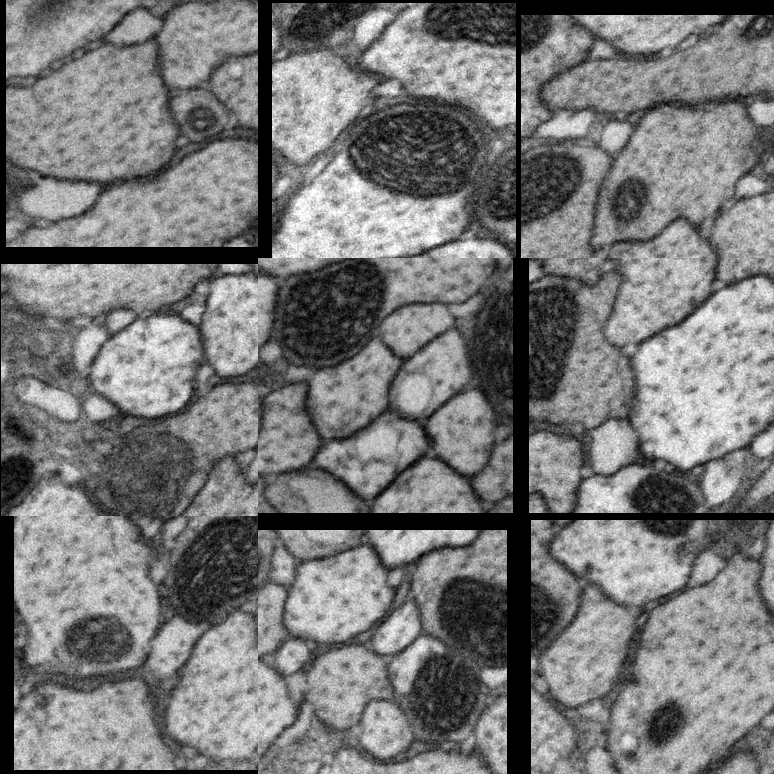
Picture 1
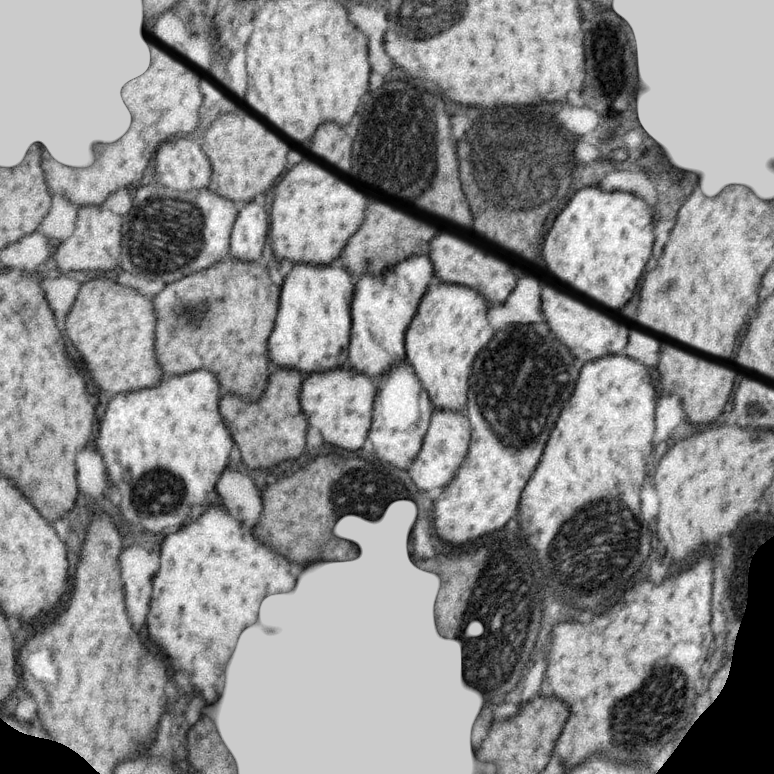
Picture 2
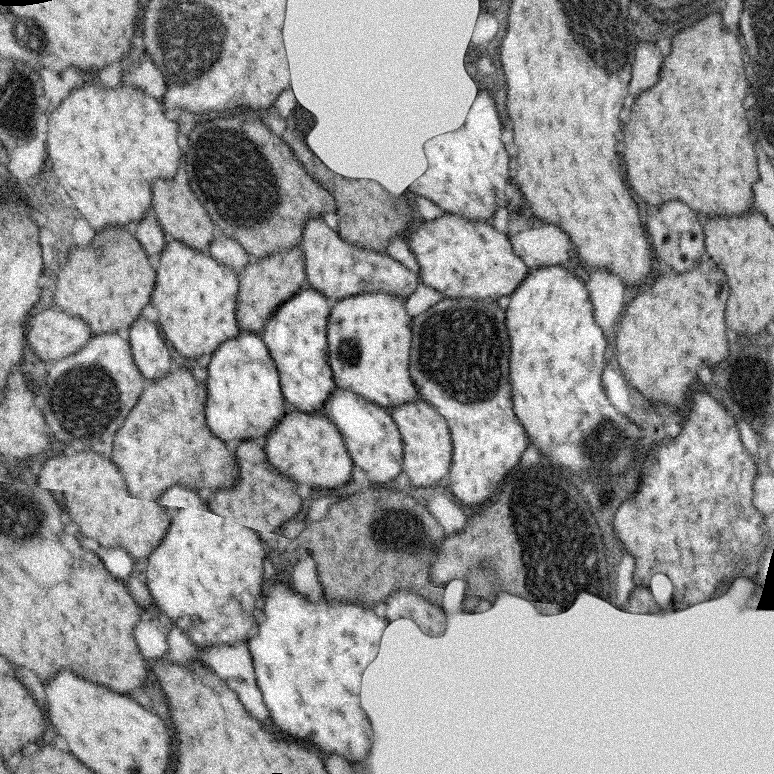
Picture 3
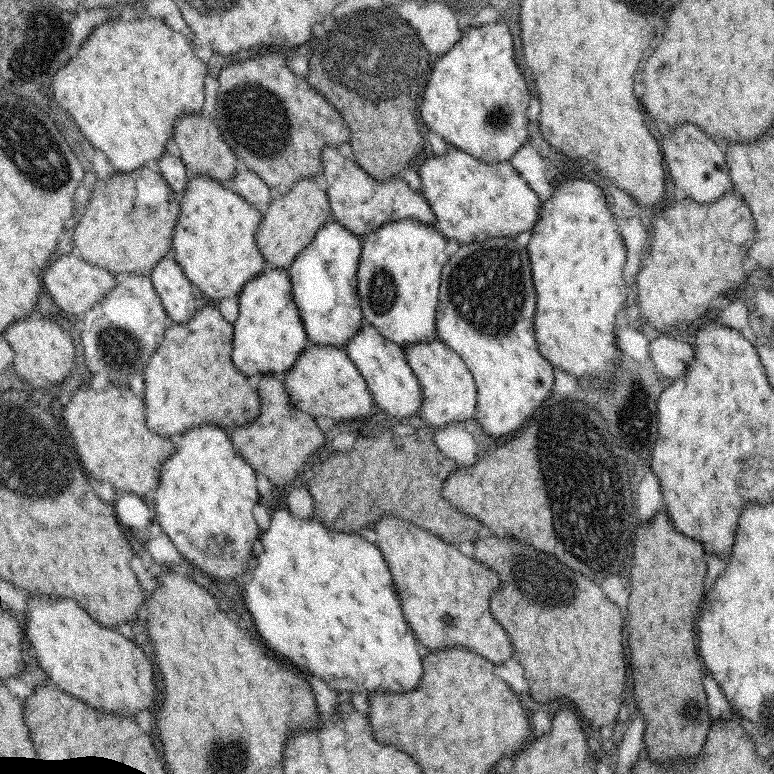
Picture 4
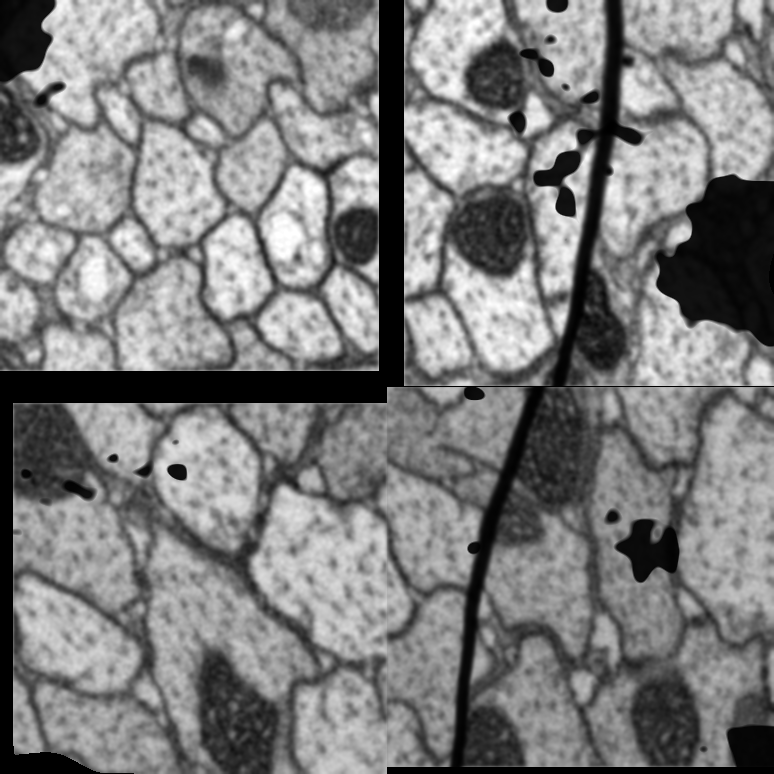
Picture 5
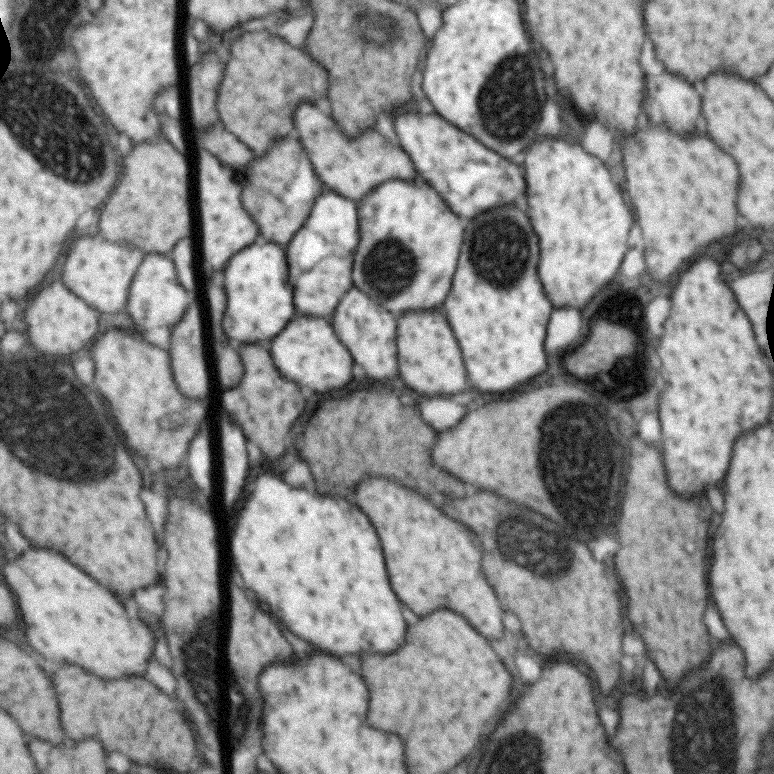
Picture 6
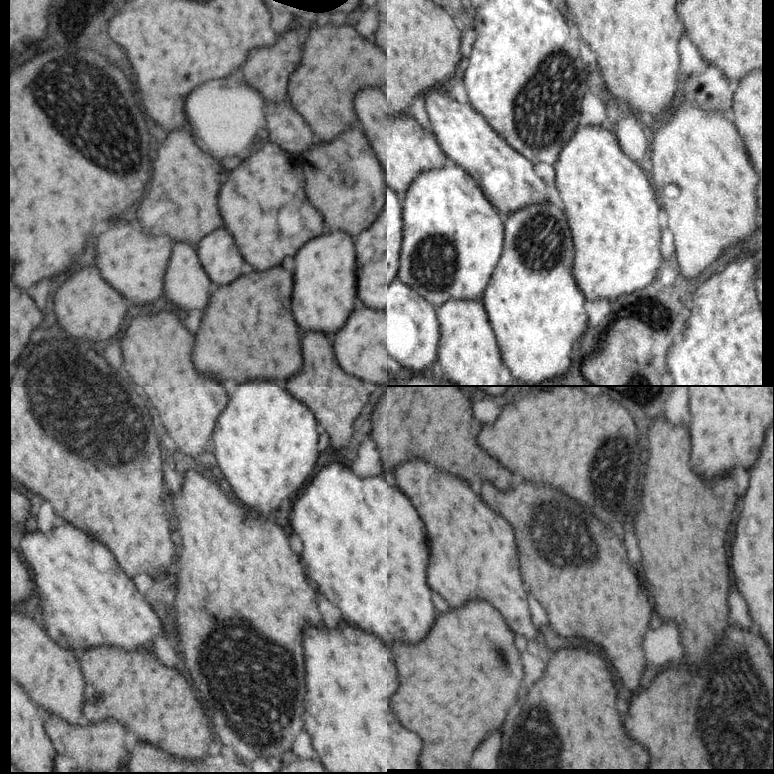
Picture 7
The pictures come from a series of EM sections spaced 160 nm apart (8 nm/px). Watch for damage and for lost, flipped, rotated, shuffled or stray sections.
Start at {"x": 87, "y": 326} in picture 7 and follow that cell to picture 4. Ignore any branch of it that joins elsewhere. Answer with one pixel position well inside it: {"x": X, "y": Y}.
{"x": 46, "y": 355}

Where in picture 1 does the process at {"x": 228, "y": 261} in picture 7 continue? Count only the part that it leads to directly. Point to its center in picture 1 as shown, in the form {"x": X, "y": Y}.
{"x": 398, "y": 628}

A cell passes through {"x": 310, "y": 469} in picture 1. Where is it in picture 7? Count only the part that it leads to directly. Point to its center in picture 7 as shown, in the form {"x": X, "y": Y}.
{"x": 346, "y": 181}

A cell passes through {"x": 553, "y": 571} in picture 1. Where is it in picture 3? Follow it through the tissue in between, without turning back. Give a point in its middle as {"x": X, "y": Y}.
{"x": 166, "y": 444}

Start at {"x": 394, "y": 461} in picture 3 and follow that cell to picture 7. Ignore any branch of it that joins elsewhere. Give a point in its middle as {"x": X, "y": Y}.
{"x": 407, "y": 327}

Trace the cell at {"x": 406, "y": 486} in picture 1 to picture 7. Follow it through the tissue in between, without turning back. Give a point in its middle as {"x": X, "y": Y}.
{"x": 327, "y": 290}

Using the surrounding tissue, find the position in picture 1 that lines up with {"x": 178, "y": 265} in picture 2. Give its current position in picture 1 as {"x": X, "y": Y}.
{"x": 448, "y": 671}

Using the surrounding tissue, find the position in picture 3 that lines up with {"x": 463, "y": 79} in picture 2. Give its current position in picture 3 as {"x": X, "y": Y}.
{"x": 260, "y": 103}

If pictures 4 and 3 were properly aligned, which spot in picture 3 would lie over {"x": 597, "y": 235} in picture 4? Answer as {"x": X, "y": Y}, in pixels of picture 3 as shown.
{"x": 571, "y": 280}

